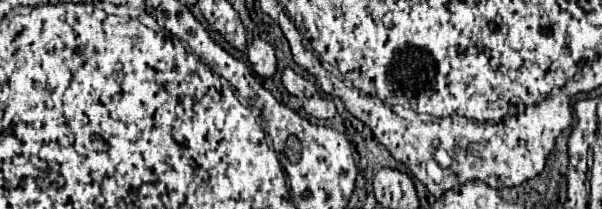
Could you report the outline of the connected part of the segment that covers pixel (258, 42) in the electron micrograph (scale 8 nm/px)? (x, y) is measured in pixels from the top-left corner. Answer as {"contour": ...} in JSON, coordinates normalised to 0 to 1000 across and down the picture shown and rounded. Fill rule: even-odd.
{"contour":[[[430,177],[417,187],[410,215],[410,273],[414,273],[420,340],[430,368],[453,368],[453,349],[460,330],[460,292],[457,292],[457,244],[447,206],[440,206]]]}

